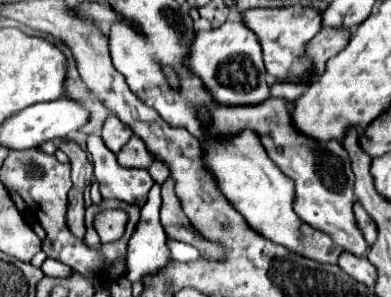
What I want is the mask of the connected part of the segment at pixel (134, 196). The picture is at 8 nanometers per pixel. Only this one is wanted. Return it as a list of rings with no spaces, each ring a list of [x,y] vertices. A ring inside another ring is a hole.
[[[89,135],[87,149],[91,153],[91,161],[95,167],[95,179],[99,181],[99,189],[103,197],[121,199],[127,203],[145,205],[147,193],[153,185],[147,169],[127,169],[117,163],[115,153],[107,151],[103,139],[99,135]]]

